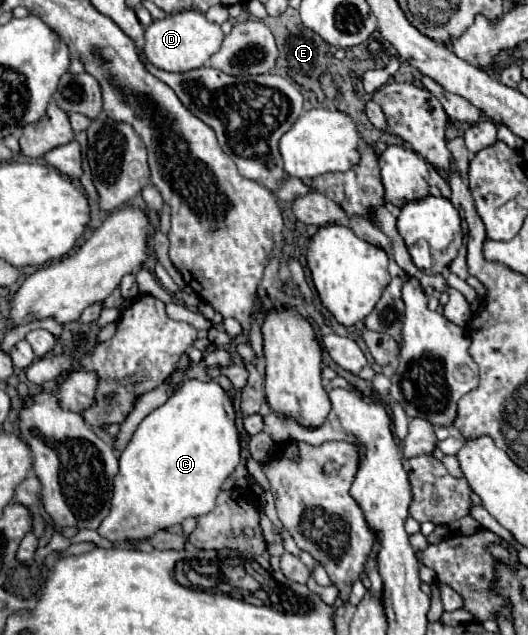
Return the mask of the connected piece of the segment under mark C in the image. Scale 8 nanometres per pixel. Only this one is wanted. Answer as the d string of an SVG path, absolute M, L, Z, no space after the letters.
M184 379L168 401L138 425L120 455L112 509L98 533L112 543L138 541L186 517L206 515L214 509L224 479L238 463L240 439L230 395L216 381Z

